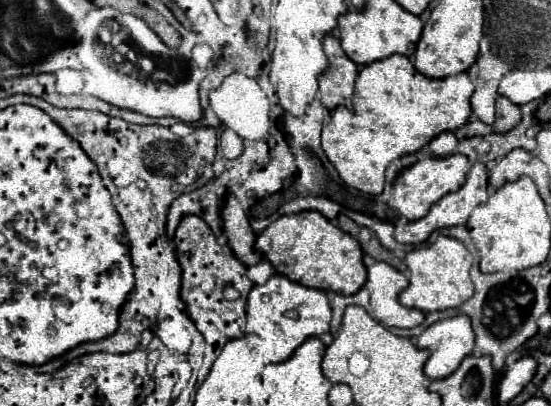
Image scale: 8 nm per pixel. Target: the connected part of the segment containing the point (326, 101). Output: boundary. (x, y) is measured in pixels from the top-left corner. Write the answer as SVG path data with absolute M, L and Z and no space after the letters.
M327 35L323 39L323 47L331 63L327 67L327 73L319 79L319 99L329 111L339 105L351 107L359 67L343 53L339 41L333 35Z

